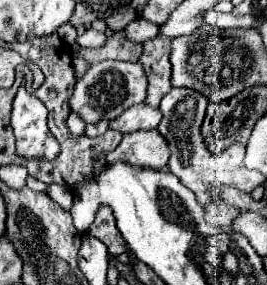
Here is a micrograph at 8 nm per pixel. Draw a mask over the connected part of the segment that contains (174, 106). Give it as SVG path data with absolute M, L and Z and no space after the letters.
M172 87L170 93L166 93L160 103L160 111L164 117L158 125L158 131L168 141L171 152L168 167L184 185L190 185L194 181L206 183L206 177L214 173L214 157L208 157L210 151L200 131L202 121L206 117L206 107L208 107L208 99L202 93L194 89L186 89L186 87Z

